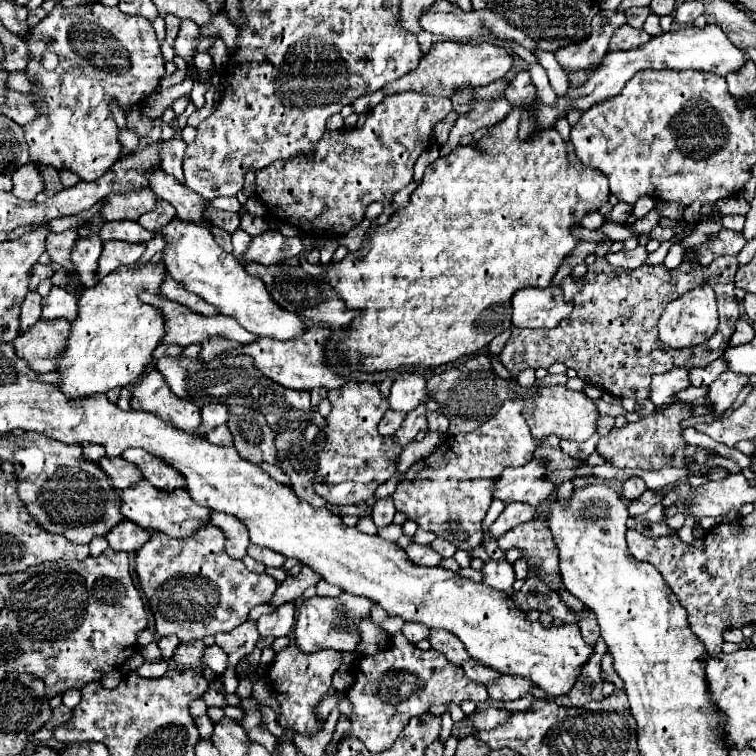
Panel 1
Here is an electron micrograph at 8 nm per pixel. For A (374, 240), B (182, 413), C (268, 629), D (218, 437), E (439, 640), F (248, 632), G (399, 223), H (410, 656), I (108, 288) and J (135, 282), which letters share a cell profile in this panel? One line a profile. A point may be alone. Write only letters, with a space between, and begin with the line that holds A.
A G
B
C
D
E
F
H
I J

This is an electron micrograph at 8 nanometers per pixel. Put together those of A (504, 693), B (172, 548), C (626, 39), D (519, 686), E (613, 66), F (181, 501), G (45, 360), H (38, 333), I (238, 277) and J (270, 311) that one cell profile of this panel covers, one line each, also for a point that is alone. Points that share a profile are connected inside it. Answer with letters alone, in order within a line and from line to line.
A D
B
C
E
F
G H
I J

